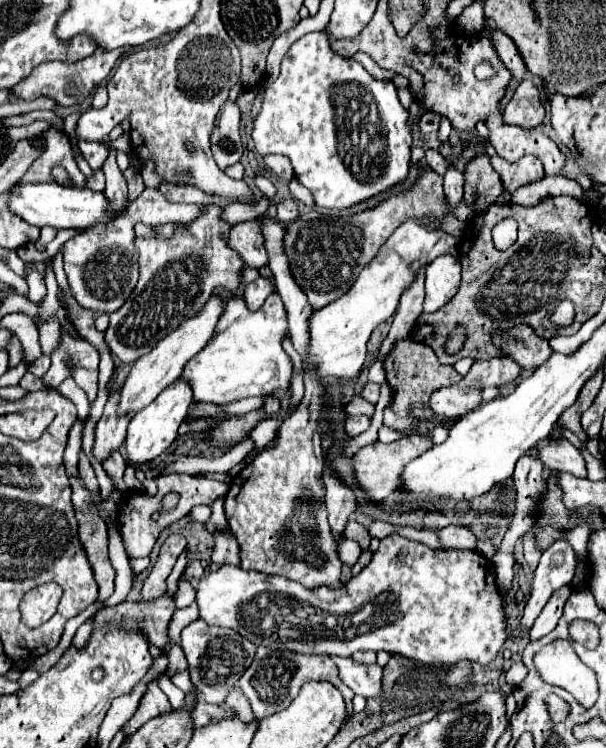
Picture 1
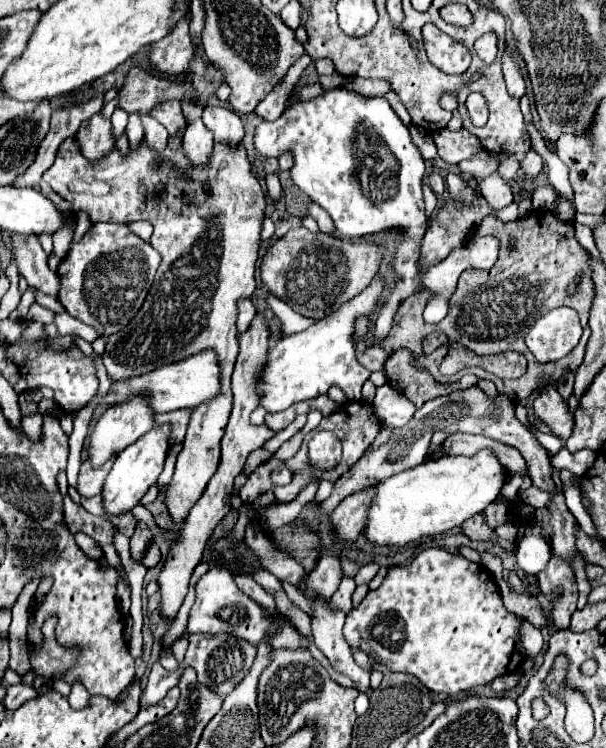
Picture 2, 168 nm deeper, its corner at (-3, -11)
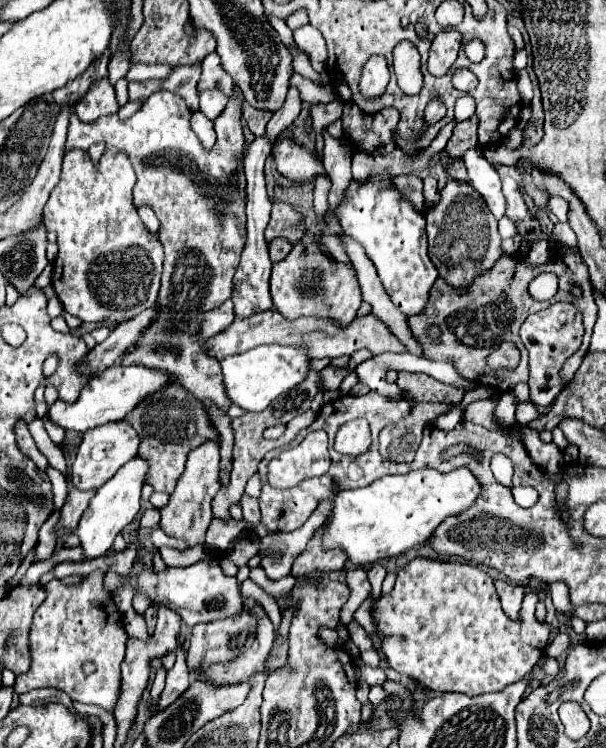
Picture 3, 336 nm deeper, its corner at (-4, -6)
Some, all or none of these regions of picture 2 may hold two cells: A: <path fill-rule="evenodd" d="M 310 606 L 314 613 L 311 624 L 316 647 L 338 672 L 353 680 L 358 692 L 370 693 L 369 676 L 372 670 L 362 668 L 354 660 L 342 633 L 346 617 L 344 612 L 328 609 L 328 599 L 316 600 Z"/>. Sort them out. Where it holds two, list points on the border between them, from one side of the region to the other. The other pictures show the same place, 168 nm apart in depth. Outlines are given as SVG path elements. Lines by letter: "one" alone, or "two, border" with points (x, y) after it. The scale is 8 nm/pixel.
A: one

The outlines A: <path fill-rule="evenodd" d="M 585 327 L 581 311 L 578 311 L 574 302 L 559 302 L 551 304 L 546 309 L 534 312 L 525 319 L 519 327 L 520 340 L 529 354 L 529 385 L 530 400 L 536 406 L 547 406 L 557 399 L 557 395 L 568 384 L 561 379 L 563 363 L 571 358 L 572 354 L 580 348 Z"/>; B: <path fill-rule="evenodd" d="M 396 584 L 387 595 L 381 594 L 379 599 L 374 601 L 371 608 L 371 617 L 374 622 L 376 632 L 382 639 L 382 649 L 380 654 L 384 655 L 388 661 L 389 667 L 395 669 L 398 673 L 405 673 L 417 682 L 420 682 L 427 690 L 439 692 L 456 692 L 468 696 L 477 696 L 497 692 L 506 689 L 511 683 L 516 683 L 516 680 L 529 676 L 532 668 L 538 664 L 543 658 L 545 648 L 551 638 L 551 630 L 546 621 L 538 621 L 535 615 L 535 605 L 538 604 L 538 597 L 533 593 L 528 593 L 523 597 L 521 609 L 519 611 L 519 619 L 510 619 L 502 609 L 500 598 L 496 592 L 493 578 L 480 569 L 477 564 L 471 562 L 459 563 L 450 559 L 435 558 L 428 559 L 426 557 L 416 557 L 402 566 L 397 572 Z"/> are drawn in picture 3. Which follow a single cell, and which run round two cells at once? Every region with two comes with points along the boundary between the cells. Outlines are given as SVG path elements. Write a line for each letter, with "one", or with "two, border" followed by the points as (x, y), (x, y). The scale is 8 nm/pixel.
A: one
B: one

